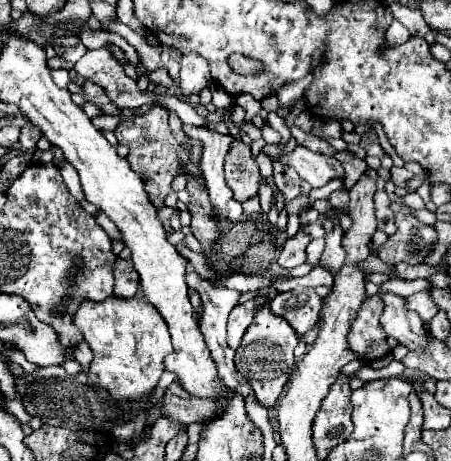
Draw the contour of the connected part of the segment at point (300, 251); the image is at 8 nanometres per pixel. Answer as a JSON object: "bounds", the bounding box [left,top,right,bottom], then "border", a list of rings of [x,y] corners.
{"bounds":[277,222,313,270],"border":[[[301,222],[297,234],[283,244],[283,250],[281,250],[281,254],[279,254],[279,260],[277,260],[277,262],[279,262],[283,268],[287,268],[287,270],[289,270],[289,268],[295,268],[297,264],[303,264],[305,258],[307,258],[305,248],[307,248],[307,244],[309,244],[313,238],[303,230],[303,226],[305,226],[305,224]]]}

